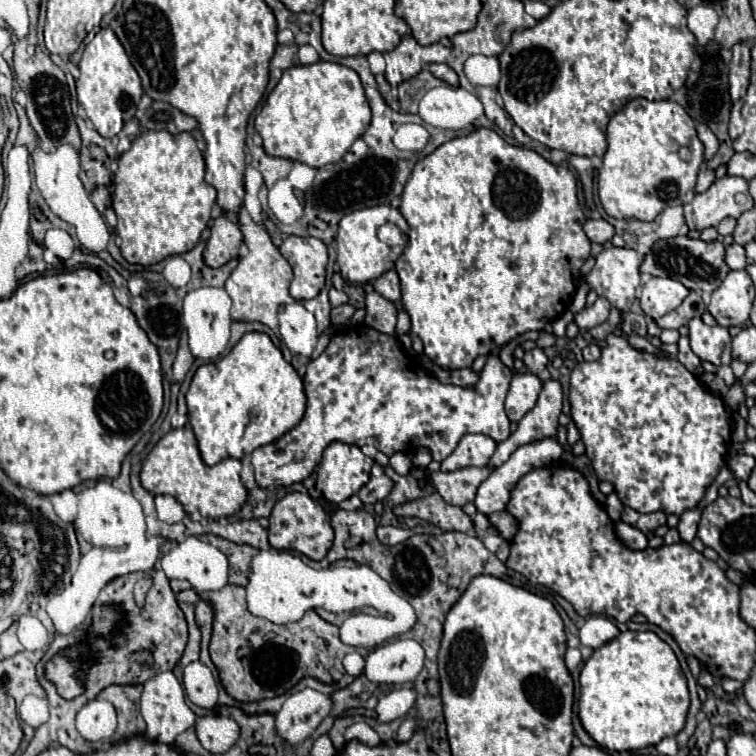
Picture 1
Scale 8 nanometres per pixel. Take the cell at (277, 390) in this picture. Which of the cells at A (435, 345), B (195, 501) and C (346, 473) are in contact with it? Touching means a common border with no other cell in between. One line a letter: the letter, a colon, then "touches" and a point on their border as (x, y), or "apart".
A: apart
B: touches (200, 452)
C: apart

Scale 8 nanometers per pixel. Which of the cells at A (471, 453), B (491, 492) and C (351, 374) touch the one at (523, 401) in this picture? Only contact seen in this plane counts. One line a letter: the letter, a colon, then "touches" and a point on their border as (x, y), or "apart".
A: apart
B: apart
C: touches (505, 399)

